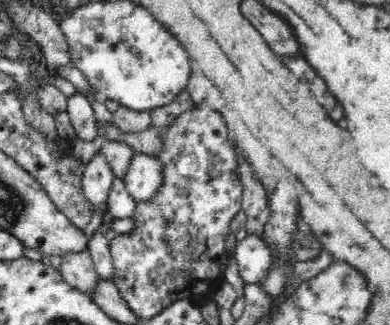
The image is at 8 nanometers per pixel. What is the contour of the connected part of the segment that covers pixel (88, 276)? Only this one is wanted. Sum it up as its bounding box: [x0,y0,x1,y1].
[57,248,99,293]

